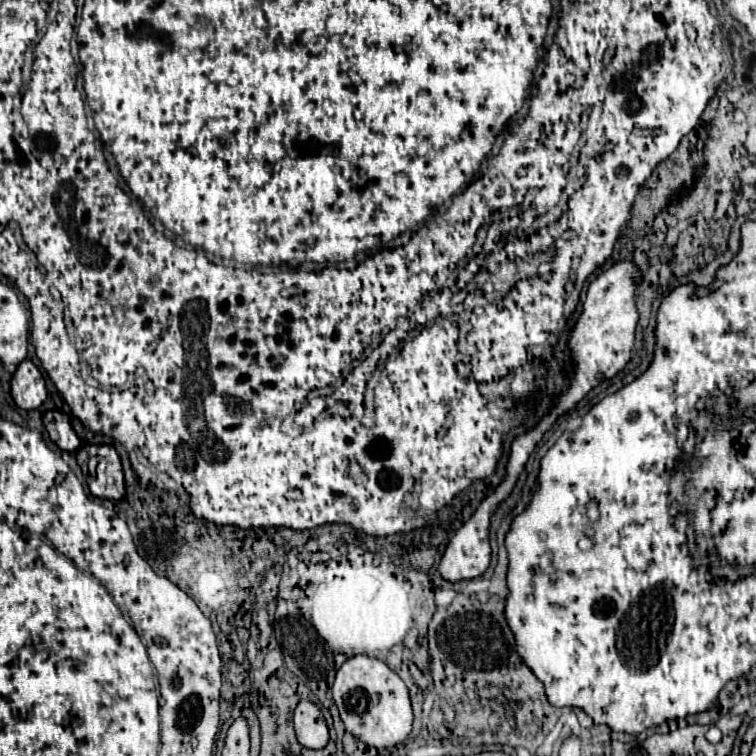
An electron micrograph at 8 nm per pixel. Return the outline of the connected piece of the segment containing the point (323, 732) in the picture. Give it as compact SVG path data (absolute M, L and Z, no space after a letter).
M310 701L298 703L294 711L294 729L298 743L308 749L324 749L330 739L322 711Z

